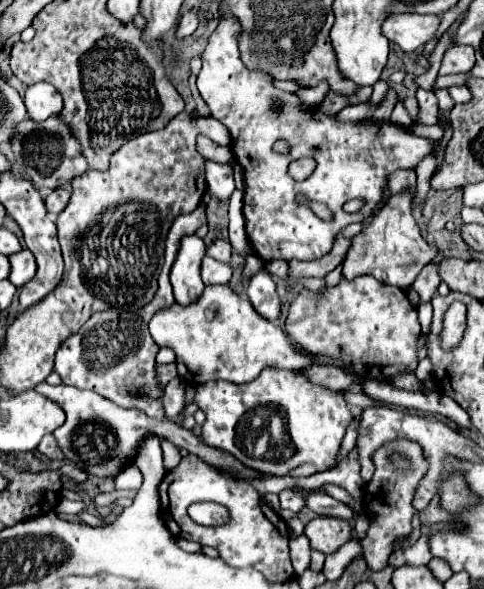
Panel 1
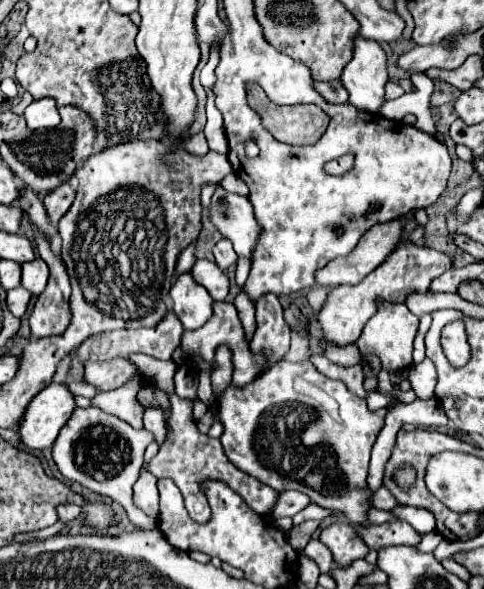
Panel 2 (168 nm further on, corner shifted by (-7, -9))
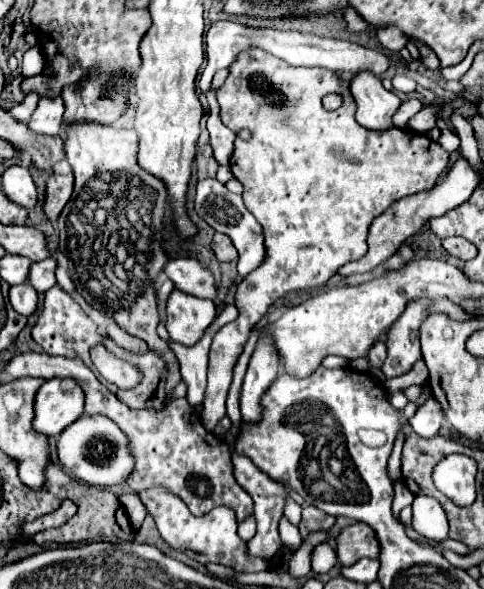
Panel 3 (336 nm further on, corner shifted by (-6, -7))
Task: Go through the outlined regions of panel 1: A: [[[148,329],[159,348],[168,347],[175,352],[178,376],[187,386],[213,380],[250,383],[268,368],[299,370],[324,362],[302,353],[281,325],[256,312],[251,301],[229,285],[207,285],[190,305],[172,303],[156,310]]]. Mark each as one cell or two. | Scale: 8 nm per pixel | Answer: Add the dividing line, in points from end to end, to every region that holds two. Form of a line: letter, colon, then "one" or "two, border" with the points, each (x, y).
A: one

